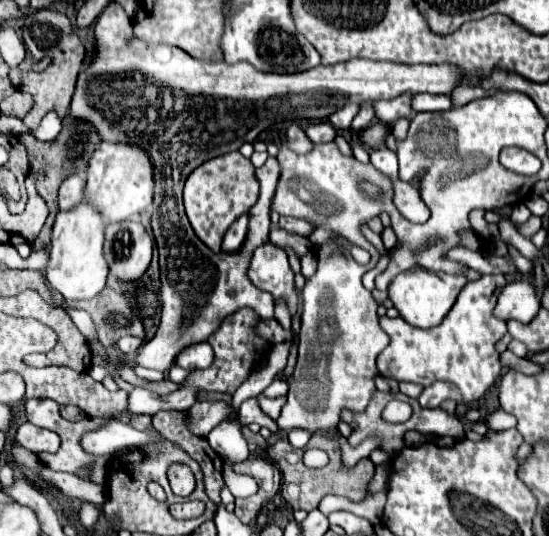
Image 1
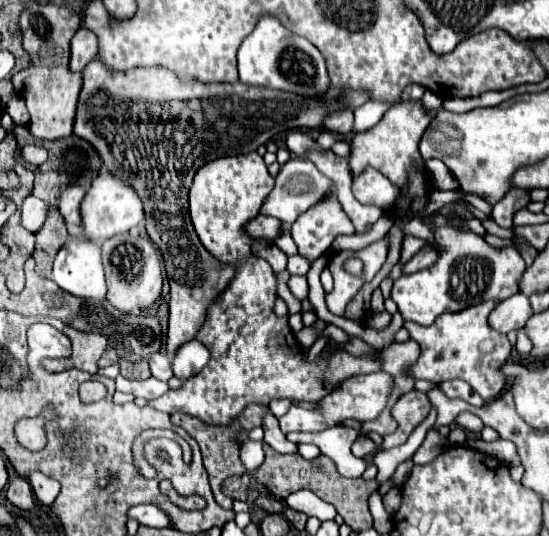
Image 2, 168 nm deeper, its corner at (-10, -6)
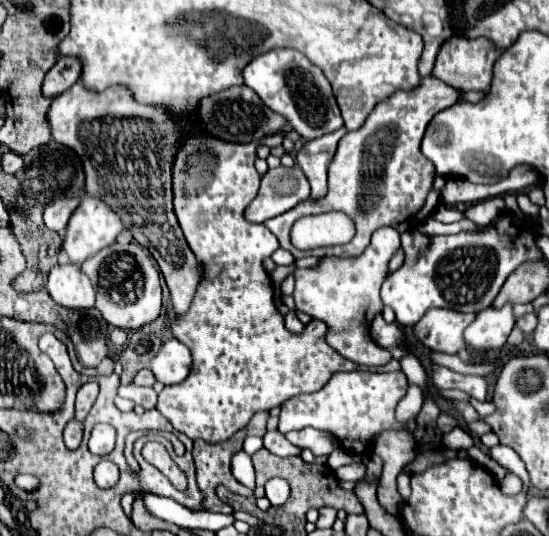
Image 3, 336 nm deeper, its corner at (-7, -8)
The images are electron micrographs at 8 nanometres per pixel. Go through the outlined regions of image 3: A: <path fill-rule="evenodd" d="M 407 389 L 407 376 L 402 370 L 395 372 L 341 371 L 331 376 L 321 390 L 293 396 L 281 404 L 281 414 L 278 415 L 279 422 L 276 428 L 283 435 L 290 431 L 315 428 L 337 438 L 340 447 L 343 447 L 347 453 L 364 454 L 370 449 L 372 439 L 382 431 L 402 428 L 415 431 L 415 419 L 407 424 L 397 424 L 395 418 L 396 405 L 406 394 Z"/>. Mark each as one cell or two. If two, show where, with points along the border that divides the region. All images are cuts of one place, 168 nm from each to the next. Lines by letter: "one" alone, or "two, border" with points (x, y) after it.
A: one

